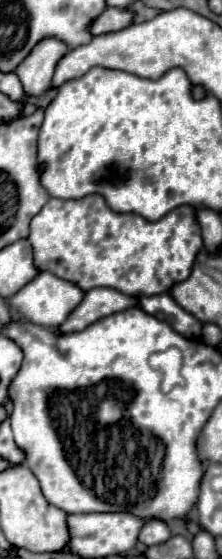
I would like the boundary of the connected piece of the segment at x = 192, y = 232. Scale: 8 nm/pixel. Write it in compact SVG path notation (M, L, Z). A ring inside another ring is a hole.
M98 194L80 200L58 200L50 198L48 204L42 208L42 214L34 216L30 224L30 244L34 248L34 264L40 270L48 270L76 286L84 292L92 288L114 288L118 292L138 296L138 294L162 294L168 292L176 282L182 282L190 276L192 262L196 254L204 248L200 226L194 216L196 208L192 206L178 206L168 212L164 218L150 222L136 214L118 214L112 212L104 198Z

